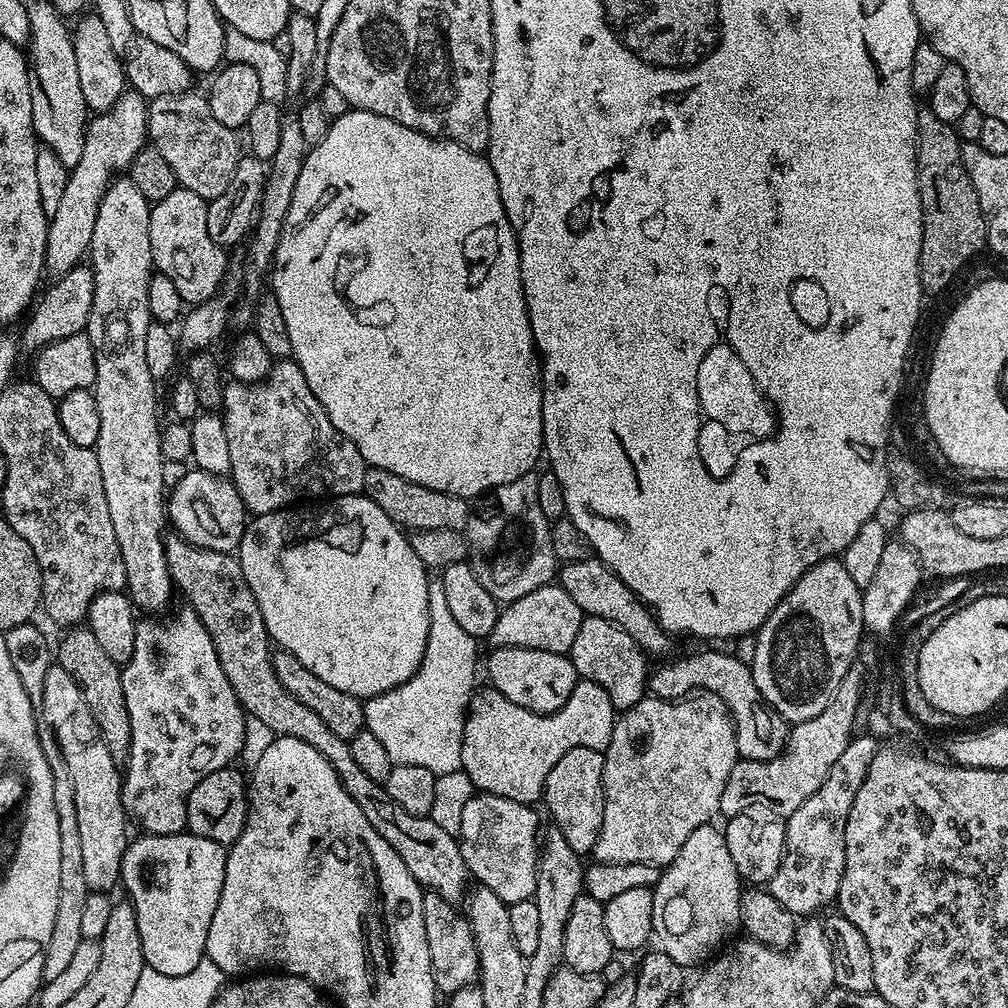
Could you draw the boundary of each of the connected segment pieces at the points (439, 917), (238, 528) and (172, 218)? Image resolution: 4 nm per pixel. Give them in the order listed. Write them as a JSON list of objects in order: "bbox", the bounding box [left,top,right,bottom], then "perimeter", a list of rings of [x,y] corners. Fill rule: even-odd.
[{"bbox":[422,891,480,994],"perimeter":[[[425,891],[422,919],[426,921],[426,946],[430,946],[430,962],[437,993],[451,994],[463,988],[473,987],[480,978],[480,963],[467,915],[446,898]]]},{"bbox":[166,470,250,553],"perimeter":[[[190,470],[166,496],[166,520],[175,531],[194,546],[206,550],[235,553],[250,519],[238,490],[227,475]]]},{"bbox":[150,186,230,306],"perimeter":[[[179,186],[152,204],[150,250],[155,271],[166,274],[166,278],[178,286],[178,294],[188,306],[204,304],[215,296],[230,272],[229,253],[218,246],[218,242],[210,238],[210,230],[206,230],[207,213],[208,201],[194,194],[194,190]]]}]

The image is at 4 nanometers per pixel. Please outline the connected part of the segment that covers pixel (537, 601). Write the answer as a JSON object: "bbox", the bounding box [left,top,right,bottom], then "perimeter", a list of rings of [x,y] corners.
{"bbox":[486,583,586,654],"perimeter":[[[559,583],[544,584],[538,590],[503,605],[498,614],[498,622],[494,622],[494,630],[486,640],[492,648],[533,648],[568,654],[572,651],[578,626],[582,626],[585,615],[586,613],[578,606],[578,602],[574,602],[574,598],[570,598],[570,594],[566,594],[566,590],[560,587]]]}

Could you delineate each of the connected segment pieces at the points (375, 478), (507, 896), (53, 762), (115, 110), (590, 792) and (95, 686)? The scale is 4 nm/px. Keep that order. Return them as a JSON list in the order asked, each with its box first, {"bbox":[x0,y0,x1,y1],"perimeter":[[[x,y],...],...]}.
[{"bbox":[363,467,470,532],"perimeter":[[[369,467],[364,479],[363,495],[369,496],[378,506],[382,506],[384,513],[405,530],[412,532],[443,528],[463,530],[468,525],[470,504],[465,497],[418,486],[418,482],[398,478],[398,474],[390,474],[390,470]]]},{"bbox":[458,792,542,905],"perimeter":[[[489,792],[472,795],[463,807],[458,839],[471,879],[477,885],[494,890],[507,905],[533,899],[536,895],[536,867],[541,845],[538,837],[542,832],[536,810]]]},{"bbox":[40,734,89,980],"perimeter":[[[44,734],[40,745],[50,762],[50,774],[54,774],[54,806],[58,810],[58,834],[62,841],[60,872],[58,873],[58,910],[54,913],[54,931],[44,955],[44,980],[57,977],[78,951],[82,938],[82,913],[89,889],[82,874],[82,834],[78,834],[78,810],[74,810],[74,786],[70,782],[70,770],[66,770],[64,755],[60,753],[60,743],[55,736]]]},{"bbox":[44,90,149,274],"perimeter":[[[126,90],[110,106],[110,110],[93,115],[84,130],[82,158],[78,166],[68,173],[66,191],[58,206],[58,211],[48,221],[46,254],[44,262],[47,271],[63,274],[77,267],[80,259],[88,256],[90,238],[94,238],[94,218],[98,218],[98,206],[102,194],[106,194],[116,172],[127,169],[128,165],[146,147],[148,140],[148,106],[149,101],[135,90]]]},{"bbox":[542,748,604,854],"perimeter":[[[575,748],[566,750],[566,754],[556,757],[554,770],[544,779],[542,804],[548,807],[552,815],[551,823],[562,830],[562,838],[570,845],[570,850],[581,854],[591,853],[598,842],[602,830],[602,810],[604,809],[604,783],[602,766],[604,754],[598,748]]]},{"bbox":[54,626,130,766],"perimeter":[[[72,626],[65,632],[68,633],[61,638],[60,645],[57,643],[54,648],[55,663],[60,664],[62,670],[66,670],[70,678],[74,678],[74,682],[78,682],[82,690],[82,698],[86,698],[86,706],[90,706],[90,714],[94,714],[94,722],[98,722],[98,730],[114,762],[117,766],[123,765],[128,759],[130,750],[130,714],[126,714],[126,694],[122,694],[121,665],[112,660],[110,654],[106,654],[106,650],[102,650],[102,642],[98,642],[98,638],[94,638],[94,634],[86,626]]]}]

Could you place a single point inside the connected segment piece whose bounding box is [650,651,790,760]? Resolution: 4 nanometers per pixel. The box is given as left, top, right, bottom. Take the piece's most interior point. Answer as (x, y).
(761, 733)

